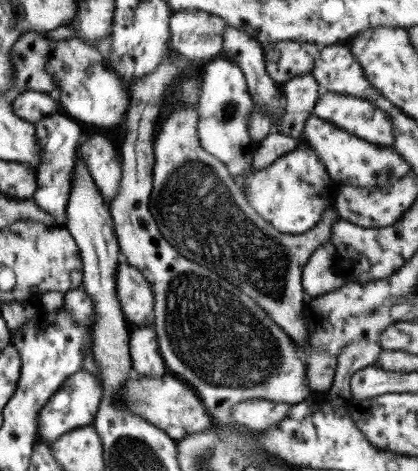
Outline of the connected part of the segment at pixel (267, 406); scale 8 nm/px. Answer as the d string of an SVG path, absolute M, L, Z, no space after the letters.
M246 399L232 407L232 418L250 430L265 430L270 425L282 422L288 415L290 404L268 399Z

